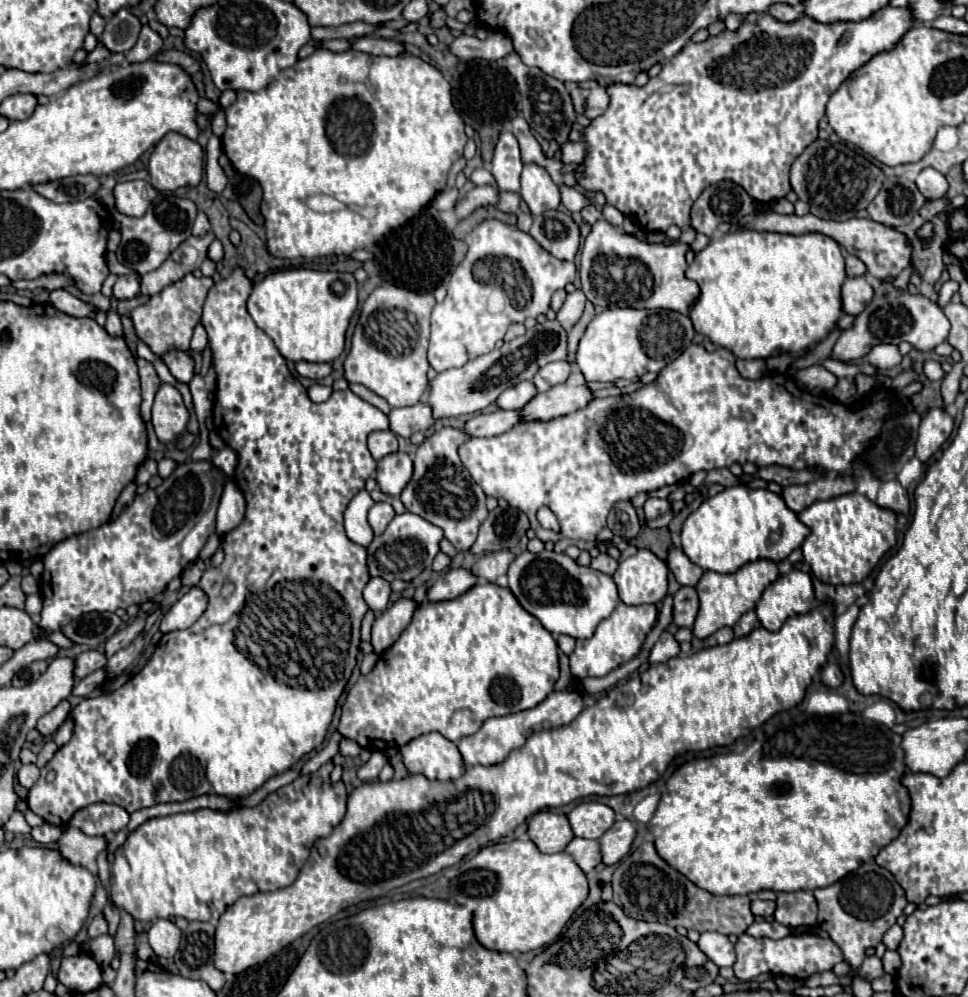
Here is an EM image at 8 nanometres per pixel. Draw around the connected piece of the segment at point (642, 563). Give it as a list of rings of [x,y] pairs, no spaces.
[[[640,549],[636,555],[620,561],[612,577],[626,605],[660,603],[668,591],[668,565],[650,549]]]

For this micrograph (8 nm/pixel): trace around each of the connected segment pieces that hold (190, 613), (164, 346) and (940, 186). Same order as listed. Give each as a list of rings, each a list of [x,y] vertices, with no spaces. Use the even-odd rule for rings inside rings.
[[[192,587],[162,617],[160,631],[168,633],[168,631],[178,631],[178,629],[188,629],[206,611],[206,605],[208,605],[206,593],[200,587]]]
[[[188,273],[182,281],[168,285],[162,293],[156,297],[150,297],[150,303],[146,301],[138,309],[132,311],[132,321],[136,327],[138,337],[152,349],[152,353],[162,355],[168,349],[188,349],[194,325],[202,317],[202,307],[204,299],[208,295],[208,289],[214,285],[210,277],[200,277],[196,279],[192,273]]]
[[[932,167],[922,169],[922,171],[918,173],[916,185],[918,185],[918,189],[922,191],[922,195],[924,195],[926,199],[930,199],[930,201],[932,201],[932,199],[938,199],[938,197],[944,197],[946,191],[948,191],[948,181],[946,181],[946,177],[944,177],[940,171],[932,169]]]

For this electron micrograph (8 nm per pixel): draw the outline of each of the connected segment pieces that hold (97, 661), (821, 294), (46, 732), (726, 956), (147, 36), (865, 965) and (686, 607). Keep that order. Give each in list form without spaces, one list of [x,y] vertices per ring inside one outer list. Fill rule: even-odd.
[[[84,651],[80,655],[74,657],[74,677],[76,679],[84,679],[88,673],[100,669],[106,665],[106,657],[104,653],[98,651]]]
[[[746,229],[714,237],[706,249],[696,253],[686,277],[700,285],[700,297],[690,311],[696,333],[710,337],[740,359],[768,359],[782,353],[800,355],[836,329],[842,317],[840,287],[846,279],[844,257],[840,245],[822,233],[782,235]]]
[[[64,699],[62,703],[58,703],[58,707],[54,707],[50,713],[46,713],[46,715],[38,721],[38,731],[40,731],[44,737],[54,735],[54,731],[66,721],[68,713],[70,713],[70,703],[68,703],[68,699]]]
[[[706,931],[700,933],[698,939],[698,947],[706,953],[706,957],[710,961],[714,961],[718,967],[732,967],[736,961],[736,951],[734,945],[730,943],[730,939],[722,933],[714,933],[714,931]]]
[[[148,25],[142,27],[138,43],[126,53],[126,59],[130,63],[138,63],[138,61],[148,61],[150,57],[154,57],[162,47],[162,39],[158,33],[154,33]]]
[[[876,955],[866,957],[866,959],[862,961],[862,965],[858,967],[858,975],[860,975],[862,979],[866,979],[866,981],[874,981],[874,979],[882,977],[882,975],[884,975],[882,959],[880,959],[880,957],[876,957]]]
[[[680,587],[674,595],[674,623],[678,627],[692,627],[698,613],[696,587]]]

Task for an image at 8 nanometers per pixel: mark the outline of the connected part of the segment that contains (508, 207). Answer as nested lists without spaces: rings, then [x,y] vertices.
[[[498,193],[496,207],[500,211],[506,211],[506,213],[520,213],[518,211],[518,201],[520,201],[518,193]]]

